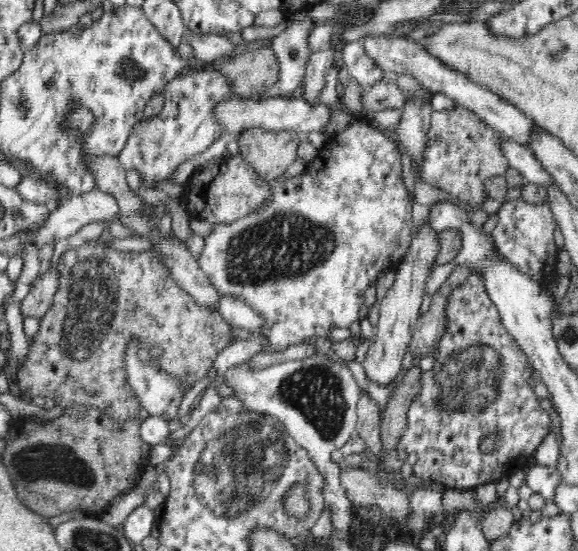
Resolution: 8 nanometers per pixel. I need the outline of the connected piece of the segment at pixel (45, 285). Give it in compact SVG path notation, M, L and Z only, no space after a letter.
M54 264L49 271L41 273L30 285L28 294L20 303L20 317L36 317L39 321L45 317L47 310L54 304L57 270Z

